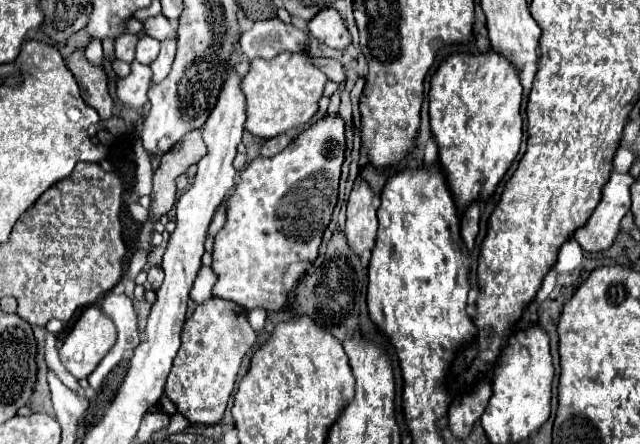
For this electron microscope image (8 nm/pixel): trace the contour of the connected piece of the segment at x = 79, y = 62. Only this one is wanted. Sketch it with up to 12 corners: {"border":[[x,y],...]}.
{"border":[[76,49],[68,69],[82,99],[102,119],[112,117],[108,77]]}

